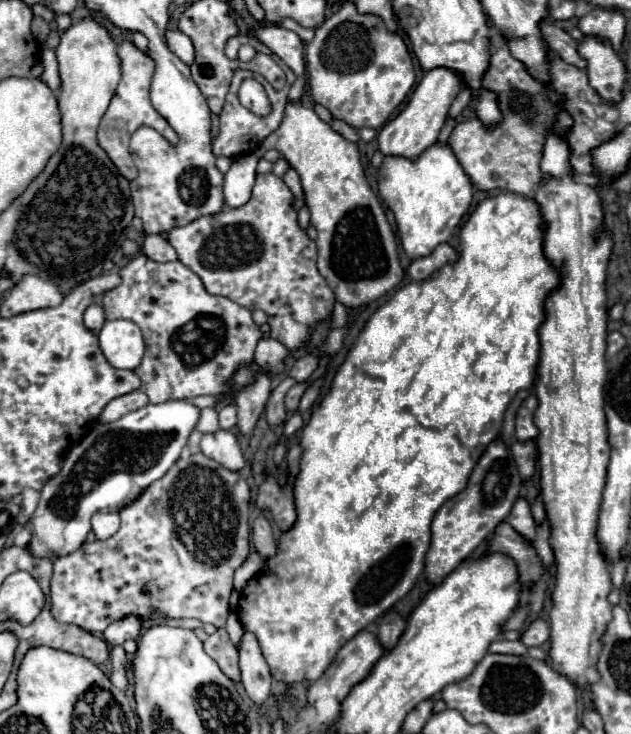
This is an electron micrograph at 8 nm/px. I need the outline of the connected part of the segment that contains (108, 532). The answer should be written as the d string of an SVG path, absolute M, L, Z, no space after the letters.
M116 512L110 514L94 514L92 518L92 530L98 540L106 540L114 536L120 528L120 516Z

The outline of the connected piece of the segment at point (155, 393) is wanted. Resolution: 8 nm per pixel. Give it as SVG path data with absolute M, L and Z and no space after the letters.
M140 254L128 260L120 270L120 276L122 284L102 296L102 306L106 318L126 318L140 326L146 342L146 354L140 366L134 368L134 374L140 378L140 390L150 398L150 402L162 404L166 400L182 400L202 394L218 396L230 390L236 370L254 360L256 344L262 338L260 328L252 320L252 312L224 296L208 294L202 280L180 260L160 264Z

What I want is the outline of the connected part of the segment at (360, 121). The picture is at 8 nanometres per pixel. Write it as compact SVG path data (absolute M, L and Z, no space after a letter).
M344 2L336 8L332 16L324 20L324 24L314 32L312 42L306 46L306 72L308 86L314 102L322 104L330 110L330 114L338 120L348 122L354 128L382 128L392 112L404 102L406 94L412 90L416 72L412 64L412 56L402 36L390 34L376 14L358 14L354 2Z

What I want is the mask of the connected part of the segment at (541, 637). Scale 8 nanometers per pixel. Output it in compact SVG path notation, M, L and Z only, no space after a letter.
M536 618L530 622L530 626L522 632L522 642L526 646L542 646L546 640L550 638L550 626L546 620L542 618Z

